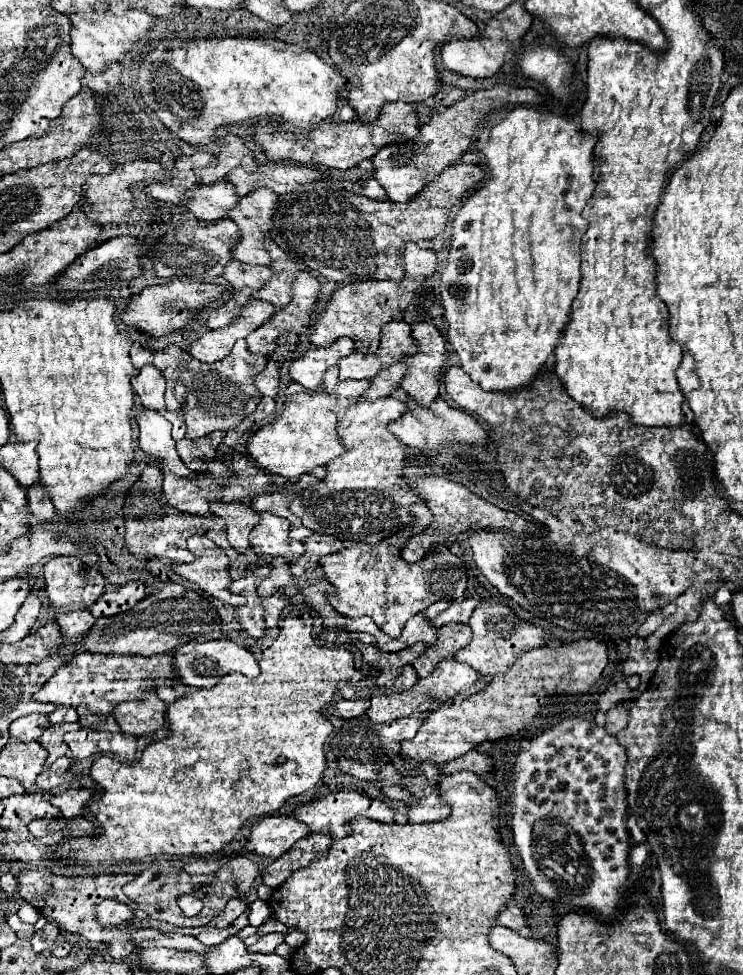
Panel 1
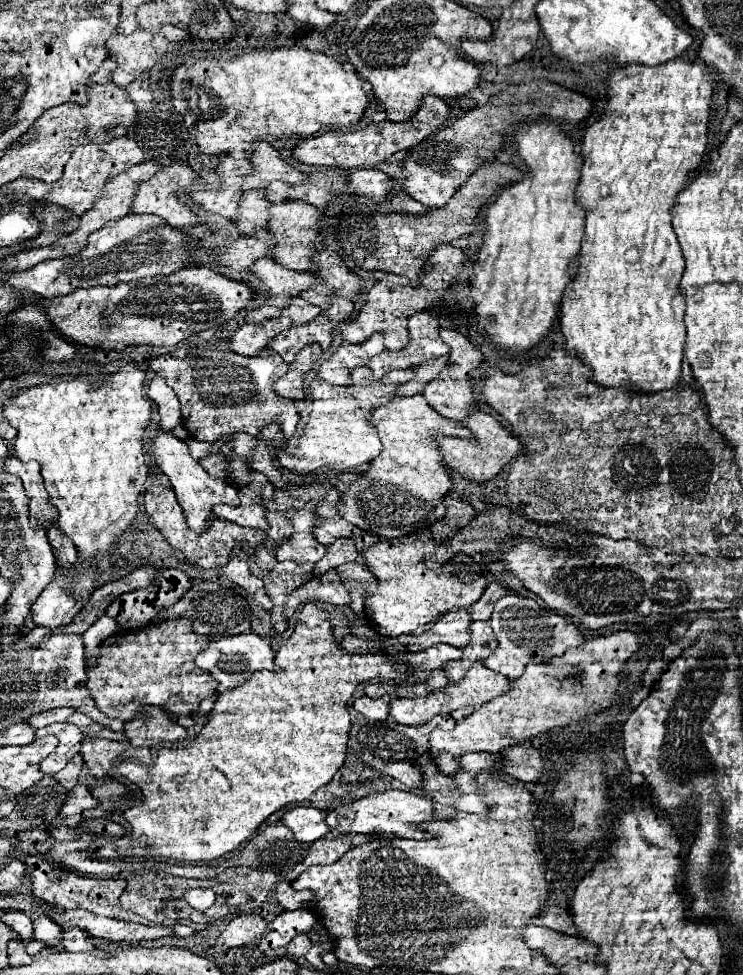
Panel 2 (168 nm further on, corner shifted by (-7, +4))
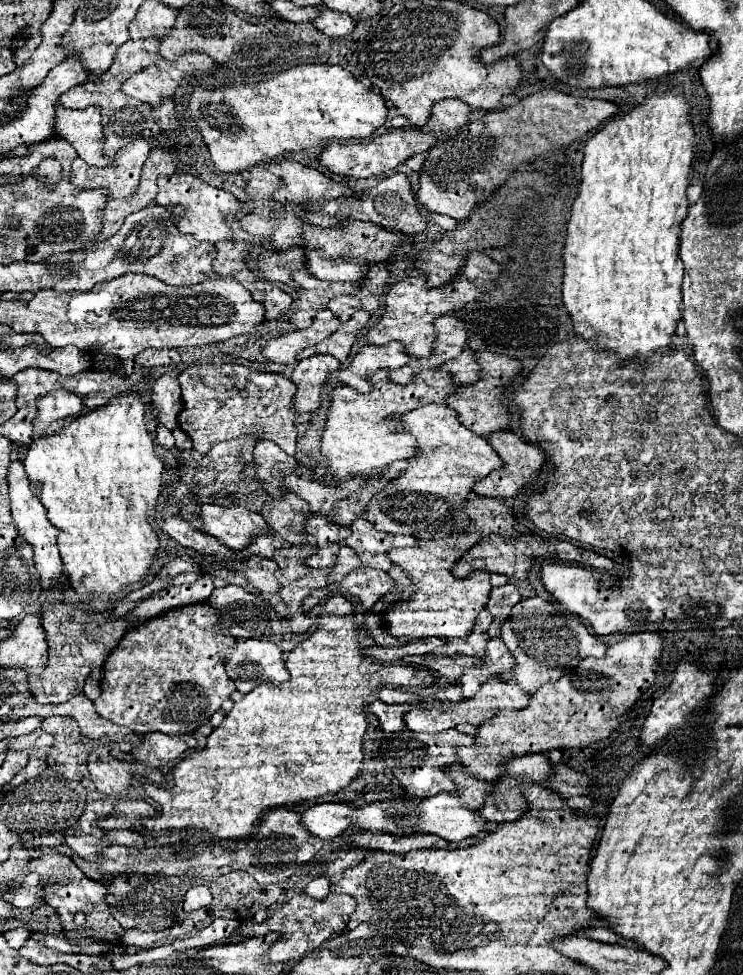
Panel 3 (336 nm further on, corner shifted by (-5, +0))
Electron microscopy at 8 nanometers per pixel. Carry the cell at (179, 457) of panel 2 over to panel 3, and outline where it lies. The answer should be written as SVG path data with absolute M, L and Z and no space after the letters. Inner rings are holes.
M201 505L201 519L205 531L233 551L243 551L259 535L271 535L267 521L259 513L251 513L241 505L237 509Z

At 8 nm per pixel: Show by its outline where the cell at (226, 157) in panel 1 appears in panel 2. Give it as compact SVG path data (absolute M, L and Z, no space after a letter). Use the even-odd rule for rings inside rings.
M257 141L255 143L255 151L251 155L251 165L253 165L253 171L243 179L243 185L241 185L243 191L267 187L267 183L275 181L275 179L291 183L291 185L301 183L305 179L305 175L301 171L297 171L295 167L287 165L279 157L277 149L273 149L265 141Z

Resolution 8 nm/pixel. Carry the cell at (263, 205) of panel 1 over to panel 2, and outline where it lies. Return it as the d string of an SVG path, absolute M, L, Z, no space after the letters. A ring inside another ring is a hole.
M285 199L279 203L271 203L269 205L269 221L267 221L267 229L273 235L273 247L269 257L279 263L281 267L287 269L295 269L295 271L313 271L315 265L309 259L313 251L319 249L321 237L319 237L319 217L321 217L321 209L307 205L305 201L293 201L293 199Z

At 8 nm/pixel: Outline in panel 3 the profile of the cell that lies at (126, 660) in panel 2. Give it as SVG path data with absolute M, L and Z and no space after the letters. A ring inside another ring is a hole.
M201 601L171 609L145 623L145 627L129 631L129 635L125 635L125 639L121 639L121 643L113 649L103 667L101 697L95 701L97 713L117 725L129 727L137 735L147 735L153 731L167 735L183 735L193 733L201 725L209 723L211 715L219 711L223 701L227 701L235 691L235 683L227 677L223 667L223 651L235 647L237 639L233 639L225 631L215 631L219 623L219 611L207 601ZM195 619L209 619L209 623L201 625Z

